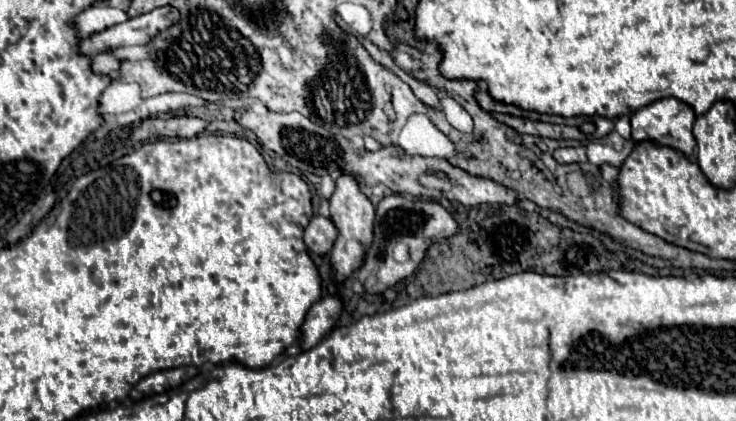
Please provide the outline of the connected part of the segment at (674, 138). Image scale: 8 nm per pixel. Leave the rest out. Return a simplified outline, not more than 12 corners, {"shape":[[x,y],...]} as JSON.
{"shape":[[676,97],[632,113],[632,139],[692,157],[696,113]]}

